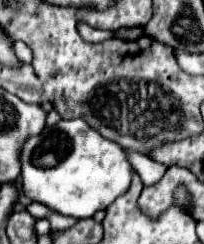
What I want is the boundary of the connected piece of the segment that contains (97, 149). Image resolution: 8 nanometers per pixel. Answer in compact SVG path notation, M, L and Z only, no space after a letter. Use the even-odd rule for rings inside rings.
M60 120L54 126L46 126L40 134L26 138L20 152L20 180L24 196L72 218L92 218L98 210L106 210L128 190L132 174L134 170L128 164L124 150L116 142L104 140L84 120Z

